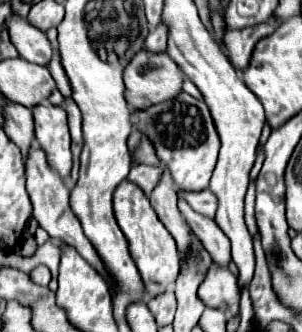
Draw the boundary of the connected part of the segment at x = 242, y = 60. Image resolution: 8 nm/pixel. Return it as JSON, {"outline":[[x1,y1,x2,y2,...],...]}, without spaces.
{"outline":[[269,18,267,22,257,24,257,26,247,26,247,28,231,30,225,36,223,44,225,44,225,50,229,52,229,60,233,62,233,66,237,66,237,70,243,70,249,64,249,58,251,58,251,52,253,52,255,44,263,36,275,32,279,26,281,26,281,20]]}

